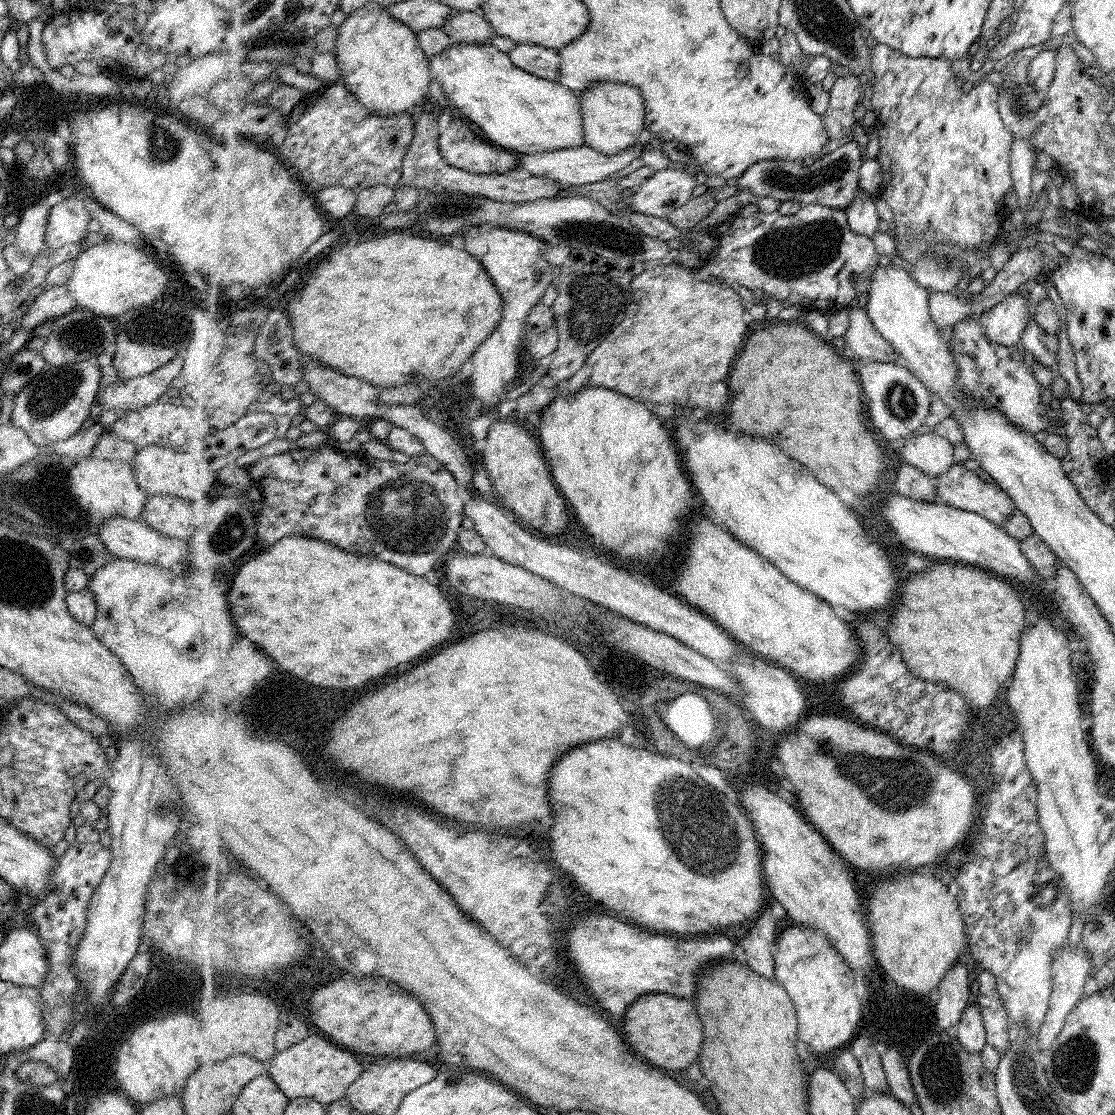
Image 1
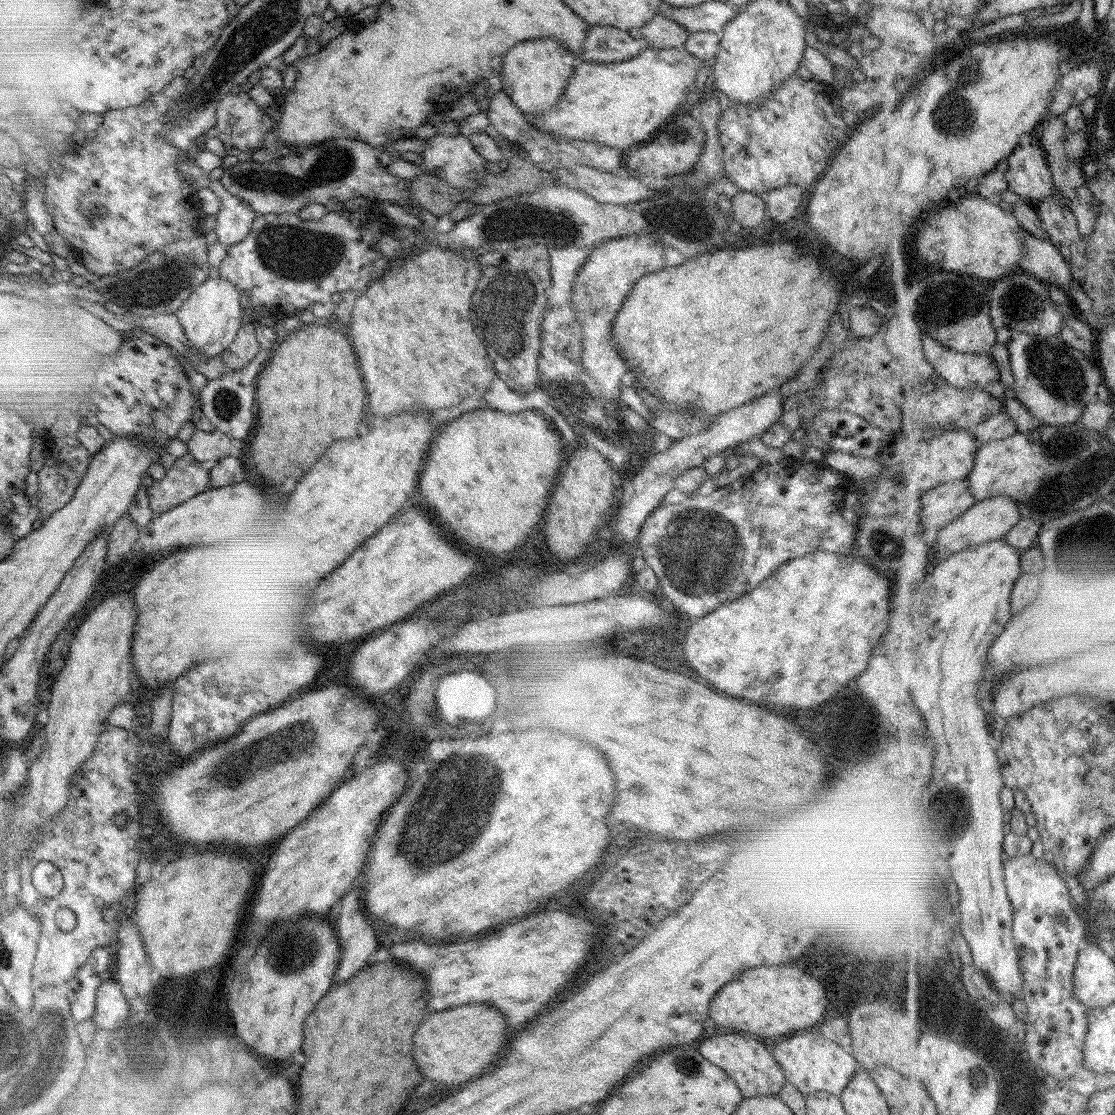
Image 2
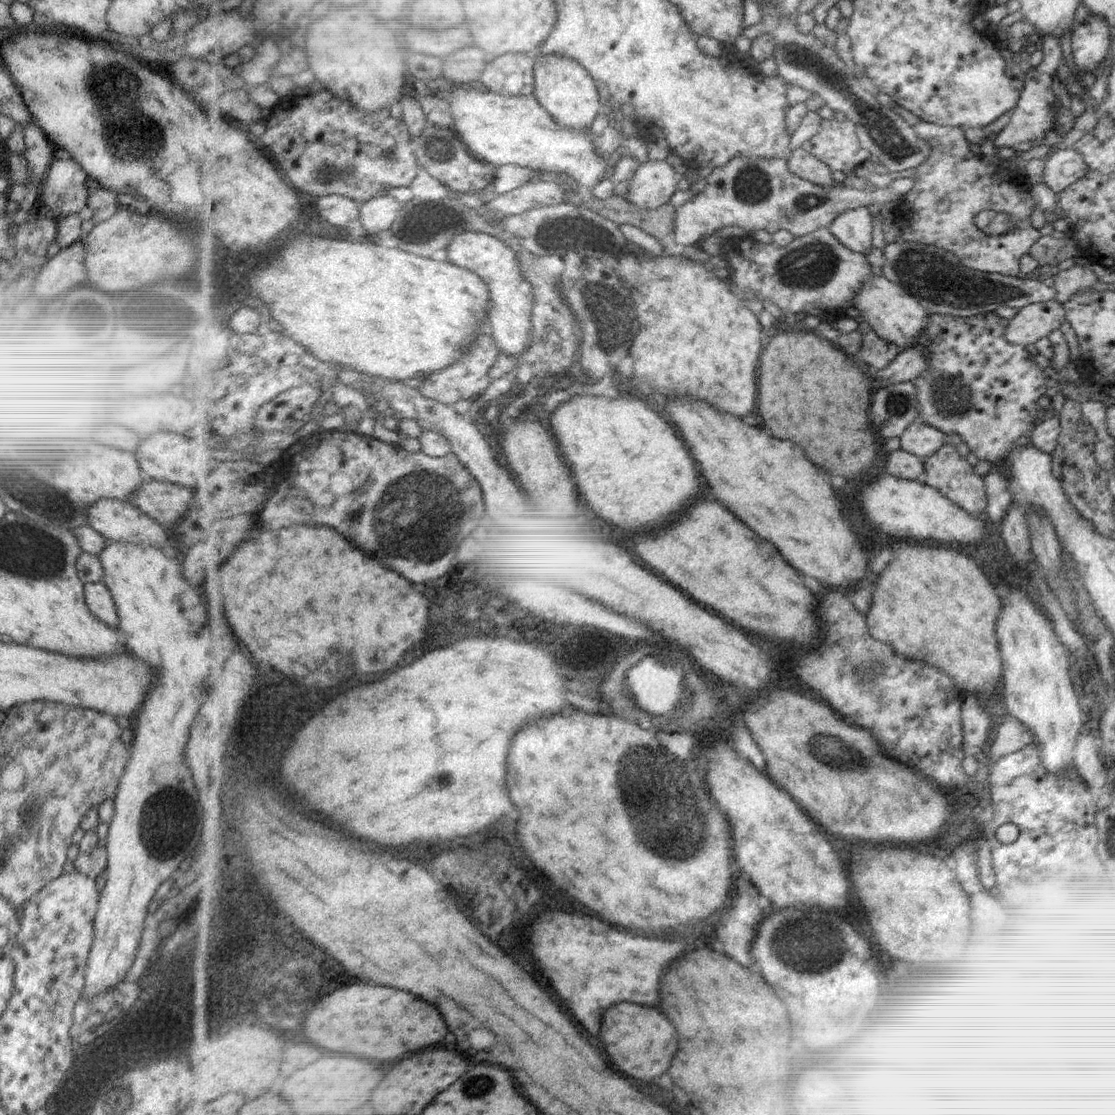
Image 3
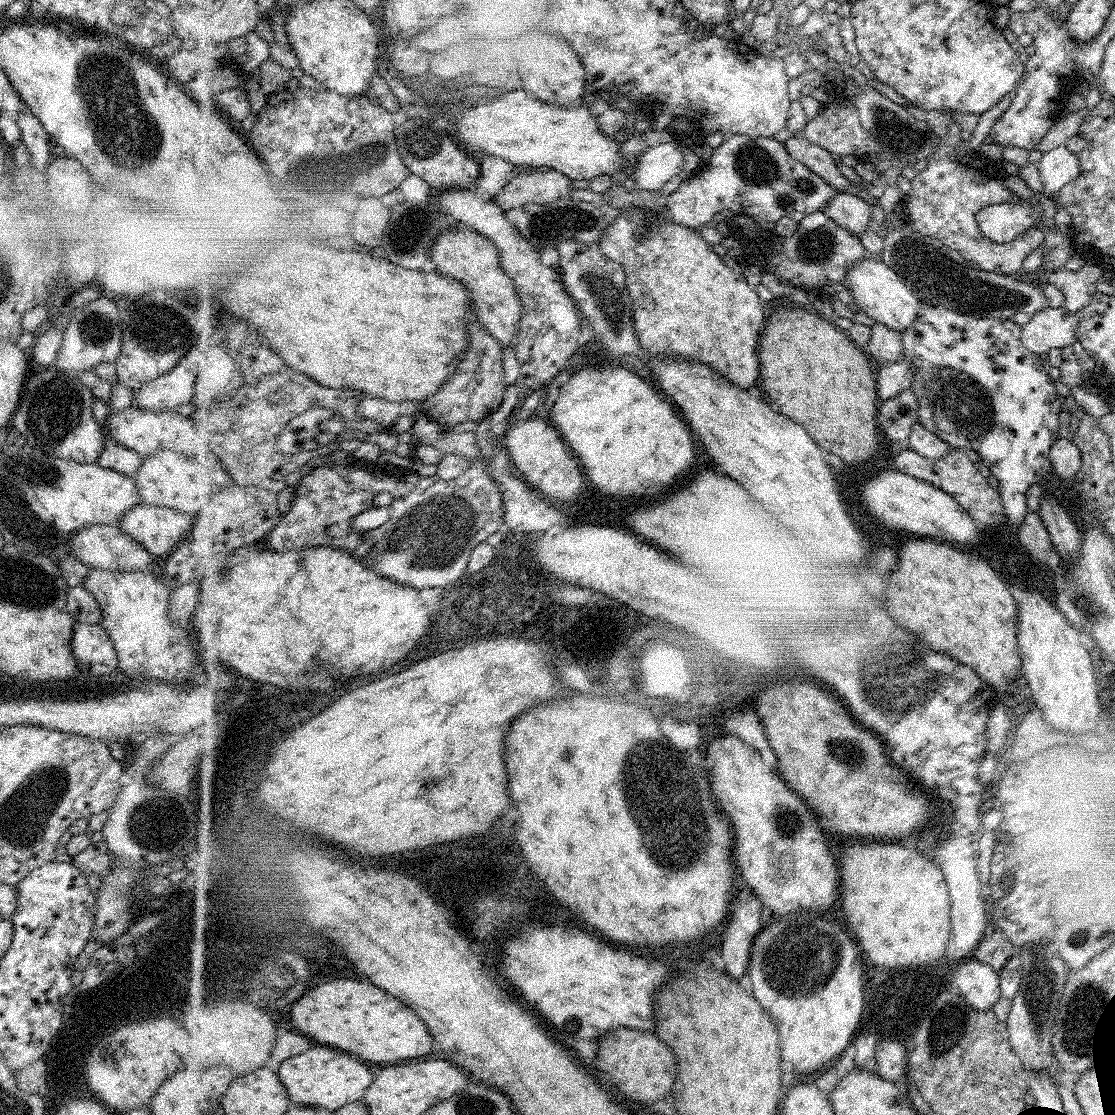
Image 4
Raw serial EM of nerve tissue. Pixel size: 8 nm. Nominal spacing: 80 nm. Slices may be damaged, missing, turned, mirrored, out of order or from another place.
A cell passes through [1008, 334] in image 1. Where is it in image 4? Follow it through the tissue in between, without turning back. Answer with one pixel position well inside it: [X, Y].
[1053, 328]

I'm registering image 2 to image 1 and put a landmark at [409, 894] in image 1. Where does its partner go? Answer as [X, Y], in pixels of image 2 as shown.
[731, 892]

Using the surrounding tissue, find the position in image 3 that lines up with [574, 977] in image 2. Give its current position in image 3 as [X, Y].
[561, 986]

